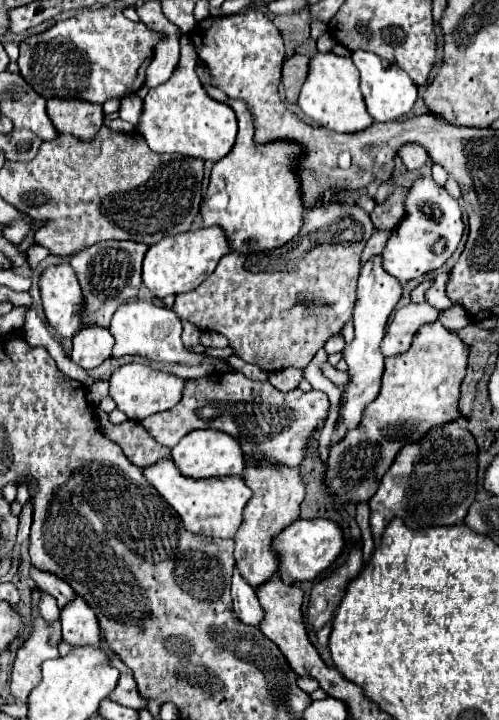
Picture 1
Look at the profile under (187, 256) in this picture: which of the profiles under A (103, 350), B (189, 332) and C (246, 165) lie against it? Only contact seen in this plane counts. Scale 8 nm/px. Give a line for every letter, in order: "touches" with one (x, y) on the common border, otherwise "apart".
A: apart
B: apart
C: touches (223, 232)

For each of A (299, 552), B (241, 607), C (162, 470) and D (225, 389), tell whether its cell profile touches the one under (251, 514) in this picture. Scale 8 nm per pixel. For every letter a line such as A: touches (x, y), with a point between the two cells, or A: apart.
A: touches (274, 539)
B: touches (244, 578)
C: touches (245, 503)
D: touches (272, 461)

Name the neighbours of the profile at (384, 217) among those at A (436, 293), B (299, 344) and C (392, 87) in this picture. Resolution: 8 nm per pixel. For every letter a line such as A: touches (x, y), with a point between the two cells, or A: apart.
A: apart
B: touches (371, 221)
C: apart

